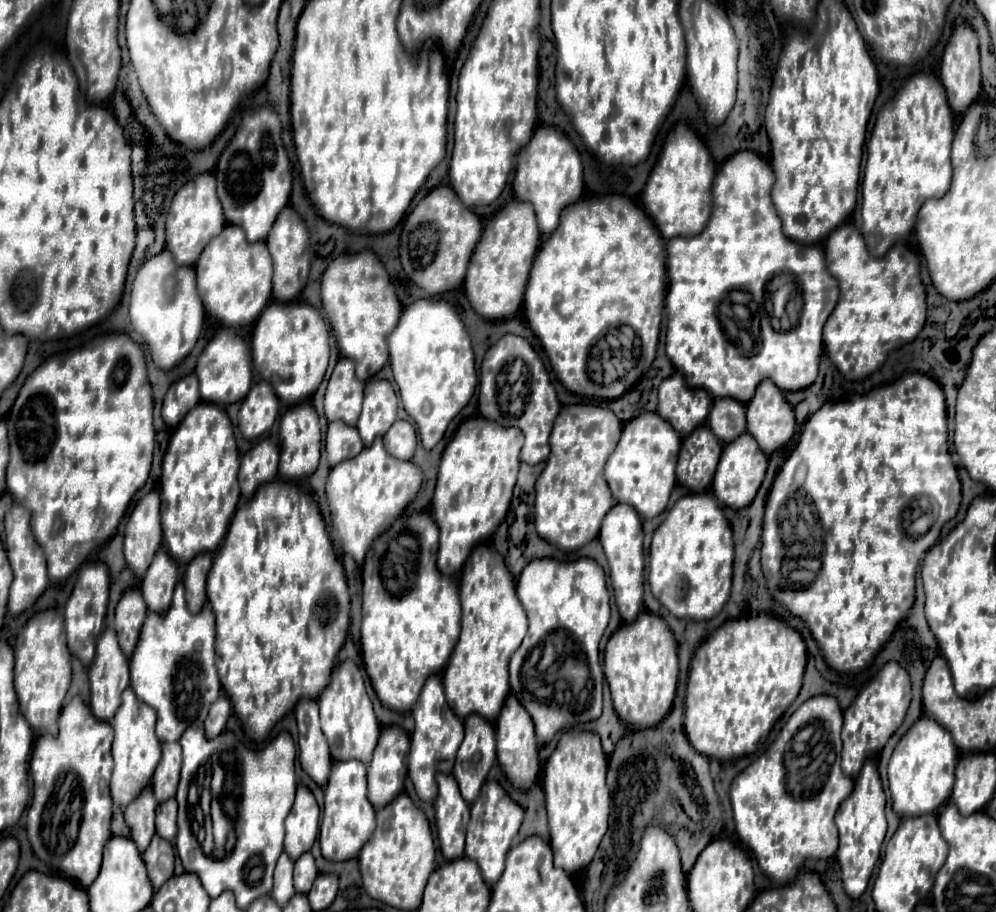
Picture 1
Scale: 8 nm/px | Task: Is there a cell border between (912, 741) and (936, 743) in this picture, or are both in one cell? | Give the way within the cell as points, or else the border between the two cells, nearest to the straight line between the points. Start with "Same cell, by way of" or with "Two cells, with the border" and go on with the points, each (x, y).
Same cell, by way of (923, 744)

